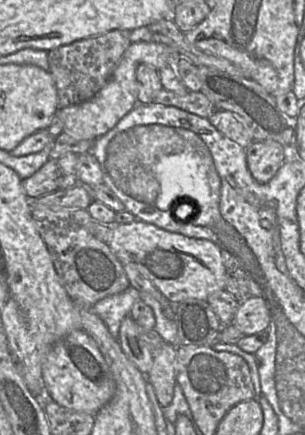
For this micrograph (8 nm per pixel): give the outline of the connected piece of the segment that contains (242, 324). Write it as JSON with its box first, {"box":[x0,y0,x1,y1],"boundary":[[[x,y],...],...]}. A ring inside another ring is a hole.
{"box":[232,296,270,335],"boundary":[[[251,296],[244,303],[239,304],[232,323],[244,335],[267,330],[270,320],[268,304],[264,296]]]}

